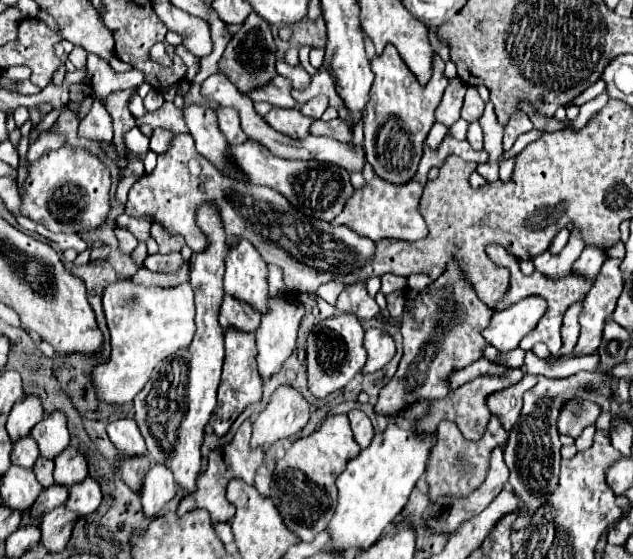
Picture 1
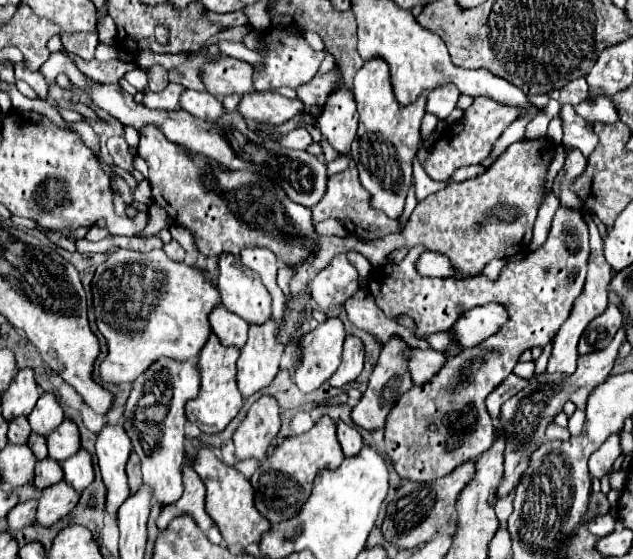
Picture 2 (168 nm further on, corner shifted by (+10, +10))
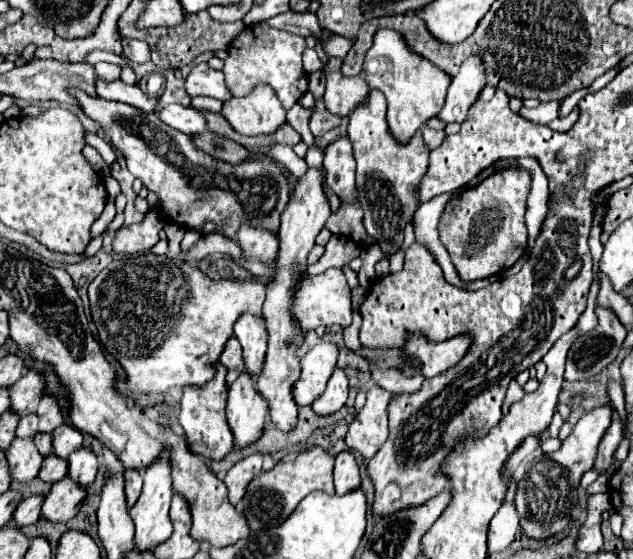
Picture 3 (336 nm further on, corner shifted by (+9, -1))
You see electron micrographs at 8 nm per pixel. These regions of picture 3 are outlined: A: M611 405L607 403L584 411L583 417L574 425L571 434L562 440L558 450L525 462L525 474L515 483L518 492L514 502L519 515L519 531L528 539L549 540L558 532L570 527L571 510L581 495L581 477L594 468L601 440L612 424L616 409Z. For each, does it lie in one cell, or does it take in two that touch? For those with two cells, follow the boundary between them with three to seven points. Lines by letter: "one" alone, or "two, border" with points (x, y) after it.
A: one

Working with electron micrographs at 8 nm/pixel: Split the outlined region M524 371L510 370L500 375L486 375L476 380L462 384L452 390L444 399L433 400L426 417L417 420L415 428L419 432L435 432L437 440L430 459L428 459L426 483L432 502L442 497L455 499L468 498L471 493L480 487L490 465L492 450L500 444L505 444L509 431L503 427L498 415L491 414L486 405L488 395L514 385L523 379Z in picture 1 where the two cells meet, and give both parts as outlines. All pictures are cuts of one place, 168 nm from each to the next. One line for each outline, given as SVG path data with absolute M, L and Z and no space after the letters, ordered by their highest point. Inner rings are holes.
M512 369L510 372L500 375L486 375L464 383L456 390L452 390L444 399L433 400L426 417L417 420L415 428L419 432L435 432L438 423L444 420L454 421L454 423L457 423L459 430L462 431L463 438L474 442L474 440L482 438L491 417L491 411L486 405L488 395L514 385L514 383L523 379L523 374L524 371Z
M491 414L482 438L474 440L474 442L463 438L462 431L454 421L444 420L438 423L435 433L437 433L436 444L432 447L425 471L426 483L430 487L427 495L432 502L442 497L464 499L474 493L488 476L492 450L496 446L506 443L509 431L503 427L498 415Z

